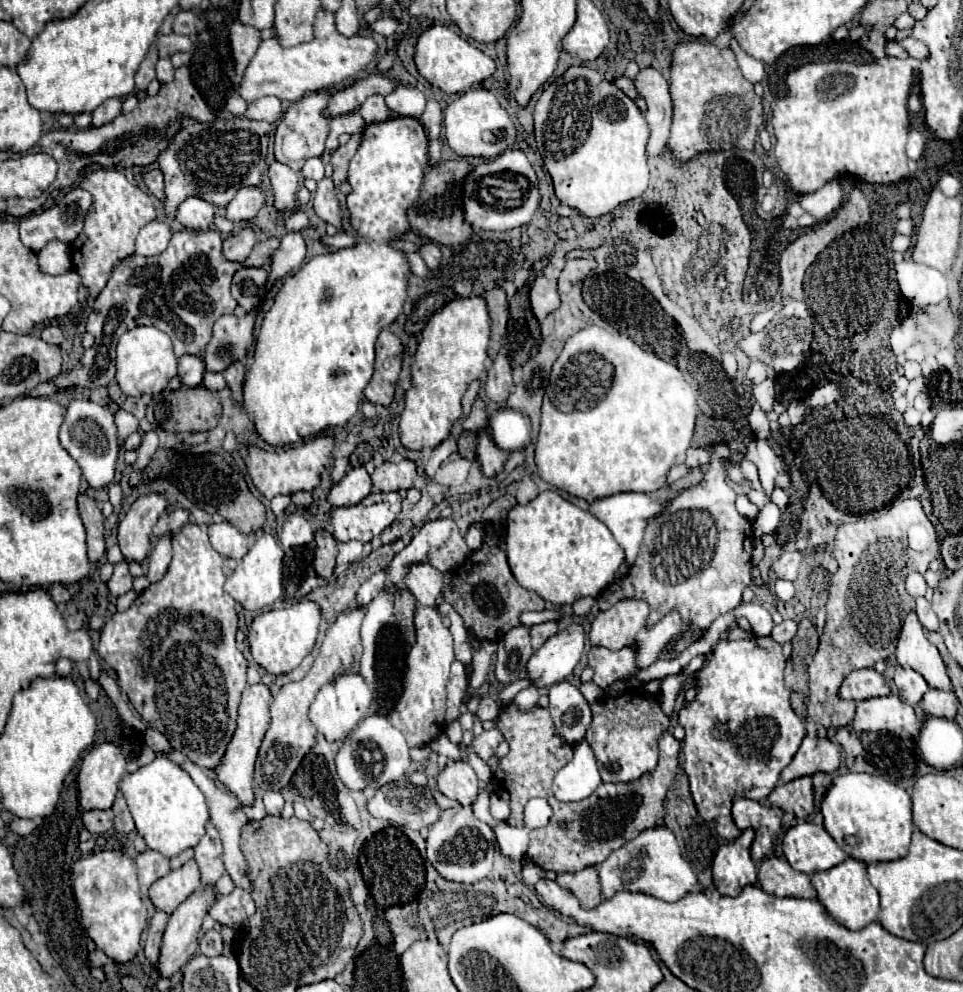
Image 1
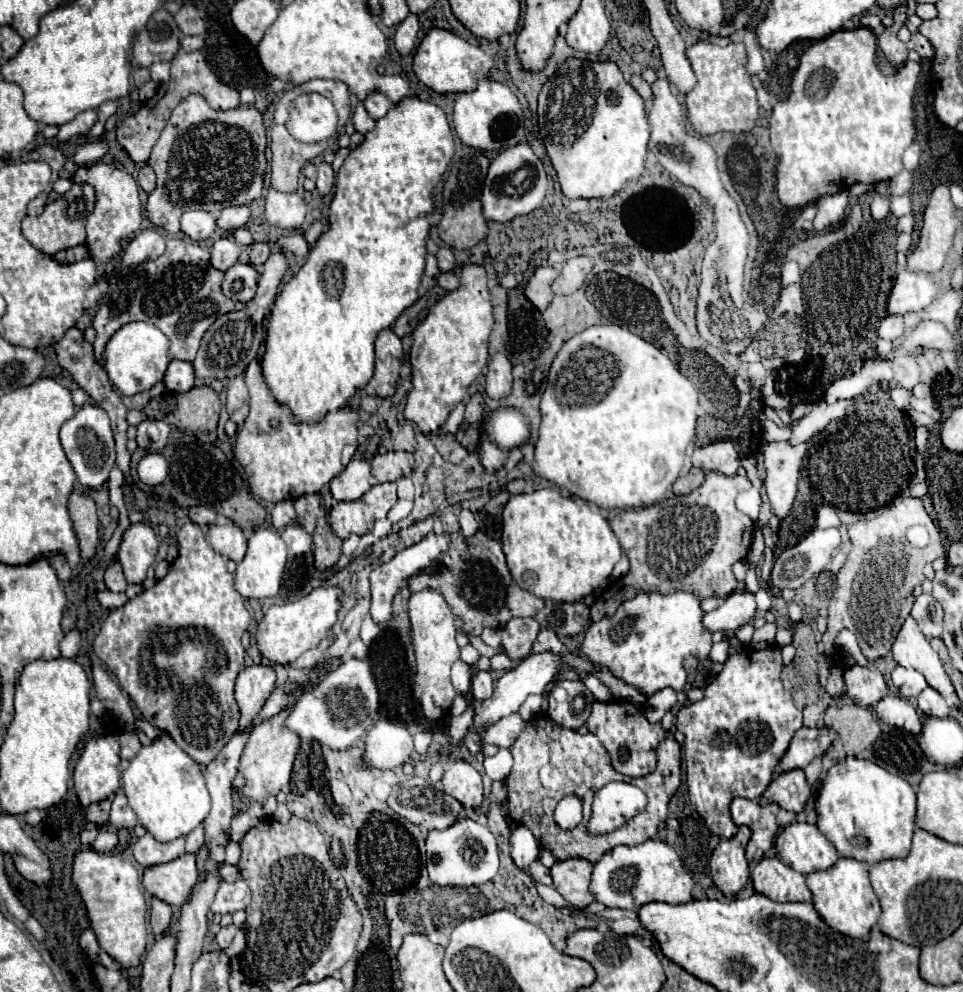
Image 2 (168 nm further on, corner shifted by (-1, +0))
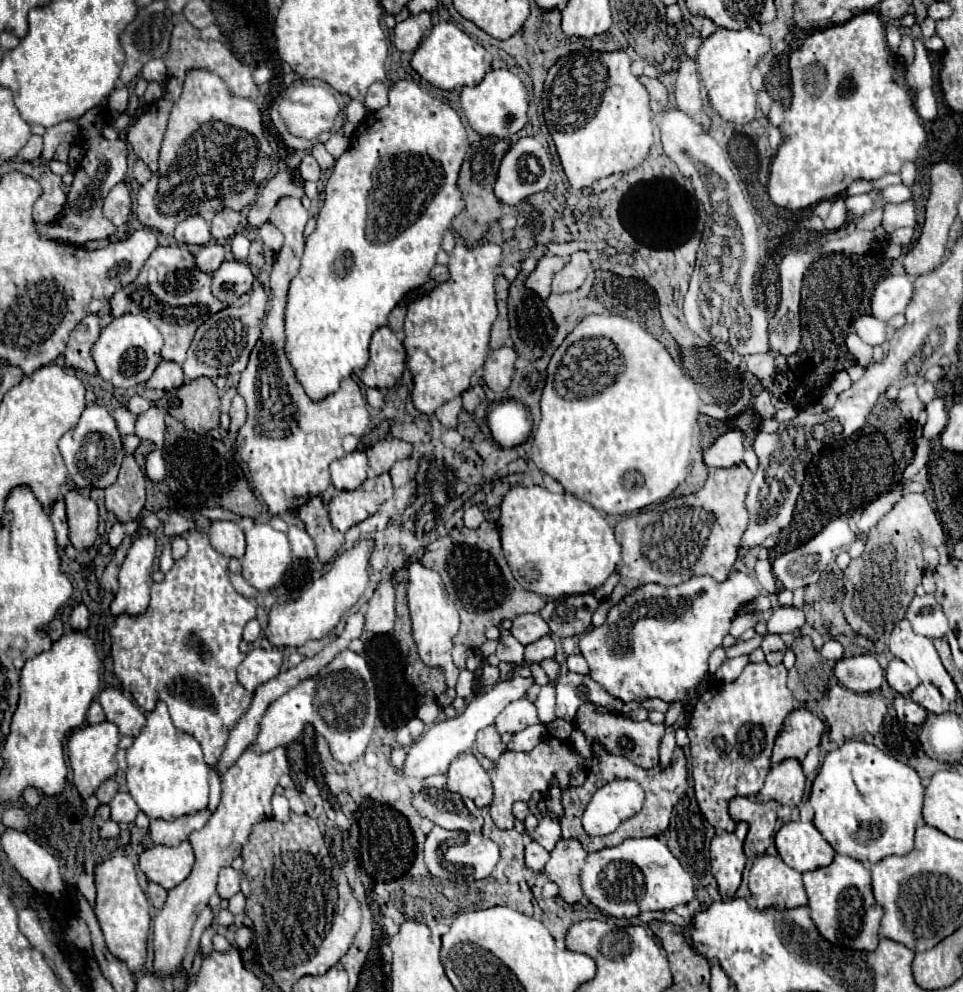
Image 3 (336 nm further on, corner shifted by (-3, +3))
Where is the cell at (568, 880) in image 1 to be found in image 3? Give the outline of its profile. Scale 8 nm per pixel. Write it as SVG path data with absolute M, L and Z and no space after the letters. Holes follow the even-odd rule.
M558 839L556 847L550 851L550 859L544 867L548 879L552 879L558 889L560 897L566 903L576 903L582 897L580 887L580 869L586 861L586 851L582 849L580 841L576 839Z

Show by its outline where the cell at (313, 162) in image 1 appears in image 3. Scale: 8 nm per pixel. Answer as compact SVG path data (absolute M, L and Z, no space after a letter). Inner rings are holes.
M304 155L302 163L300 163L300 175L304 181L318 181L322 169L318 167L316 159L312 155Z

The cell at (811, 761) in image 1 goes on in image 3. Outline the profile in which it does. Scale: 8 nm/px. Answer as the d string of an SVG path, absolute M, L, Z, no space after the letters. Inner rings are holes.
M806 707L794 709L786 719L776 737L772 763L780 763L784 759L802 761L808 749L816 747L821 742L824 723L818 715L810 713Z

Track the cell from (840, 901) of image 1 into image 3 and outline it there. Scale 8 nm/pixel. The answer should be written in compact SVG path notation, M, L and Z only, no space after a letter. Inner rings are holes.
M836 855L828 867L804 873L802 881L808 895L810 917L818 933L826 941L830 941L832 945L840 945L846 949L860 949L868 953L876 949L882 907L876 903L872 895L870 871L864 863L846 855Z

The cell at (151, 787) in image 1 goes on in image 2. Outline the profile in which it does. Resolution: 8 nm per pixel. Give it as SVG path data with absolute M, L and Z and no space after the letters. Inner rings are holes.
M166 732L150 746L142 746L122 774L122 790L140 824L162 842L188 836L210 812L210 796L198 764L182 752Z

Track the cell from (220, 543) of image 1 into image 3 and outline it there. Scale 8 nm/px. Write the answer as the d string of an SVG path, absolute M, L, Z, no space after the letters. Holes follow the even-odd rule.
M214 521L208 535L210 535L212 547L218 553L222 553L226 557L236 557L236 559L244 557L246 543L244 543L244 533L242 533L238 523L234 523L234 521Z

